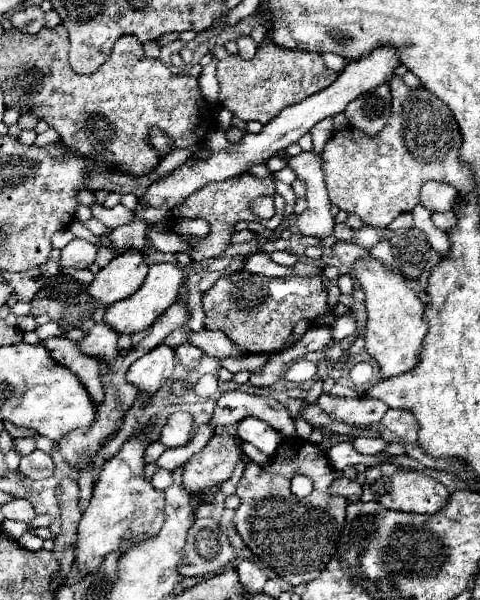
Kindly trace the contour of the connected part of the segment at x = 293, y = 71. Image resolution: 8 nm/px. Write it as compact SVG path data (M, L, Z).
M271 34L265 36L263 44L257 48L257 54L251 60L243 60L239 54L229 54L223 46L213 46L209 50L217 58L217 80L219 80L219 106L227 108L233 116L261 124L271 122L287 106L293 106L307 96L327 88L339 76L335 70L329 70L319 54L281 48L273 42Z

